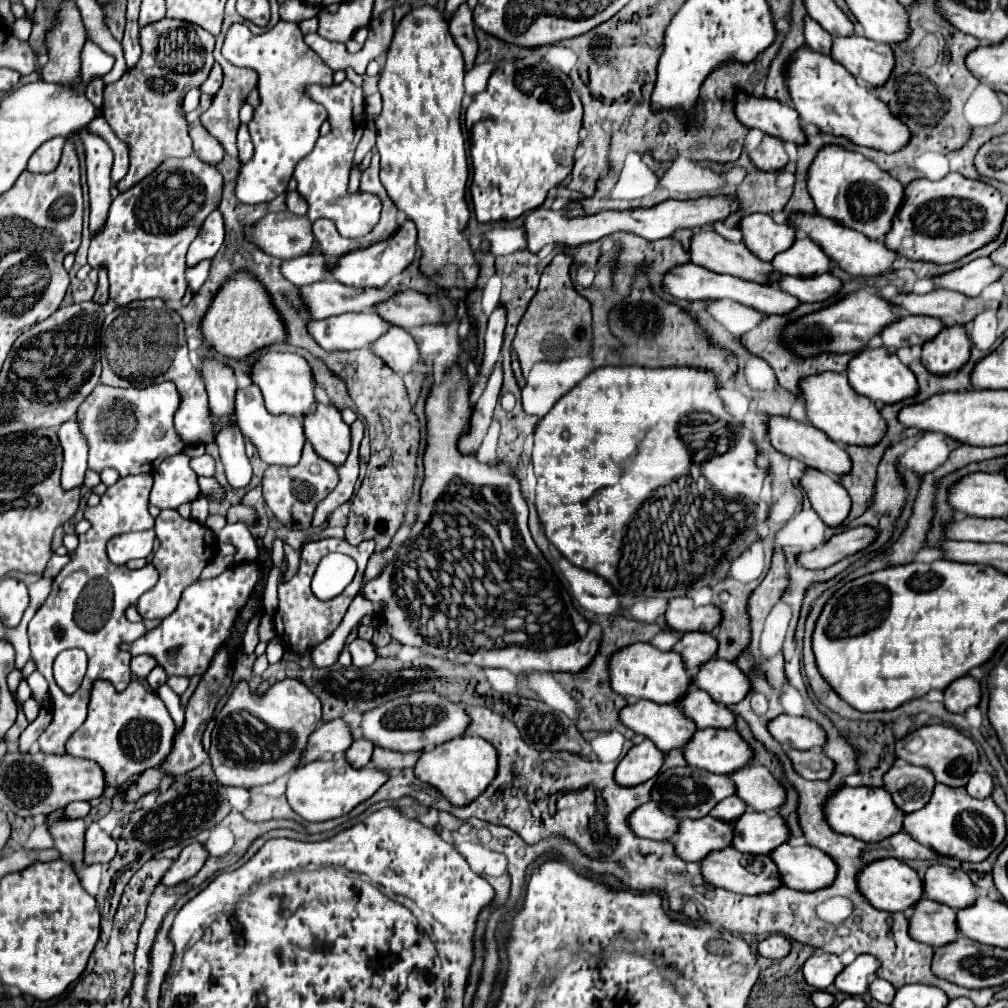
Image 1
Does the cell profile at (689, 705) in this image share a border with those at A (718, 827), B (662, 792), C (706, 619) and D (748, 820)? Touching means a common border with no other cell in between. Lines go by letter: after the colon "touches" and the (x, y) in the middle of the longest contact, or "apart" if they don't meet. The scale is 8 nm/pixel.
A: apart
B: apart
C: apart
D: apart

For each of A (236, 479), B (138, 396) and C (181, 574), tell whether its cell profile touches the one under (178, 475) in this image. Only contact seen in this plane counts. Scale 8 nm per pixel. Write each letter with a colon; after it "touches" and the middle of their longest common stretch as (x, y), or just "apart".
A: apart
B: touches (165, 459)
C: touches (169, 508)

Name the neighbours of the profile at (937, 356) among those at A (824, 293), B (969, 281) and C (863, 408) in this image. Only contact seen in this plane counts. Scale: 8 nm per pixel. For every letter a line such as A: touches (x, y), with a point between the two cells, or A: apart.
A: apart
B: apart
C: apart

